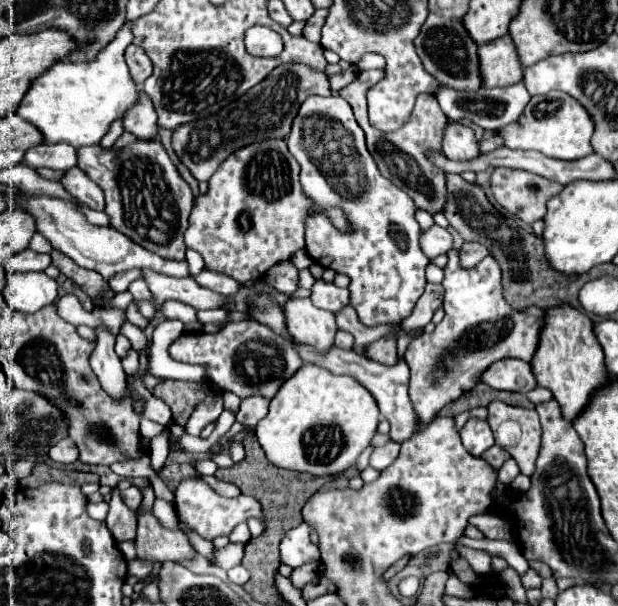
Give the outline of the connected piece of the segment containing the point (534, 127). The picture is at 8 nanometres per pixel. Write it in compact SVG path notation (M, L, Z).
M551 91L547 95L531 97L529 105L513 123L513 127L509 125L501 129L501 137L505 139L505 145L511 149L535 149L553 159L581 159L593 153L593 131L595 123L577 99L561 91Z

